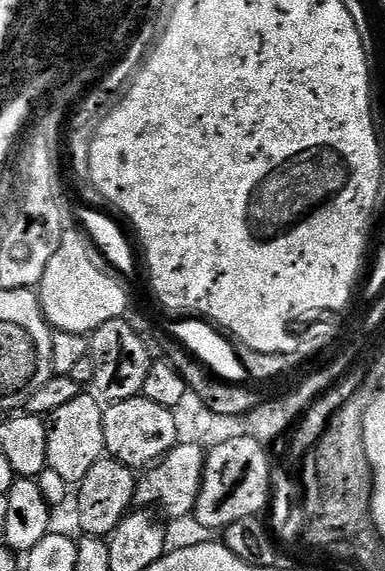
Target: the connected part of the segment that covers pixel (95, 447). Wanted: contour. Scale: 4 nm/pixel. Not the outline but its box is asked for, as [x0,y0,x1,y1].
[47,393,105,485]

